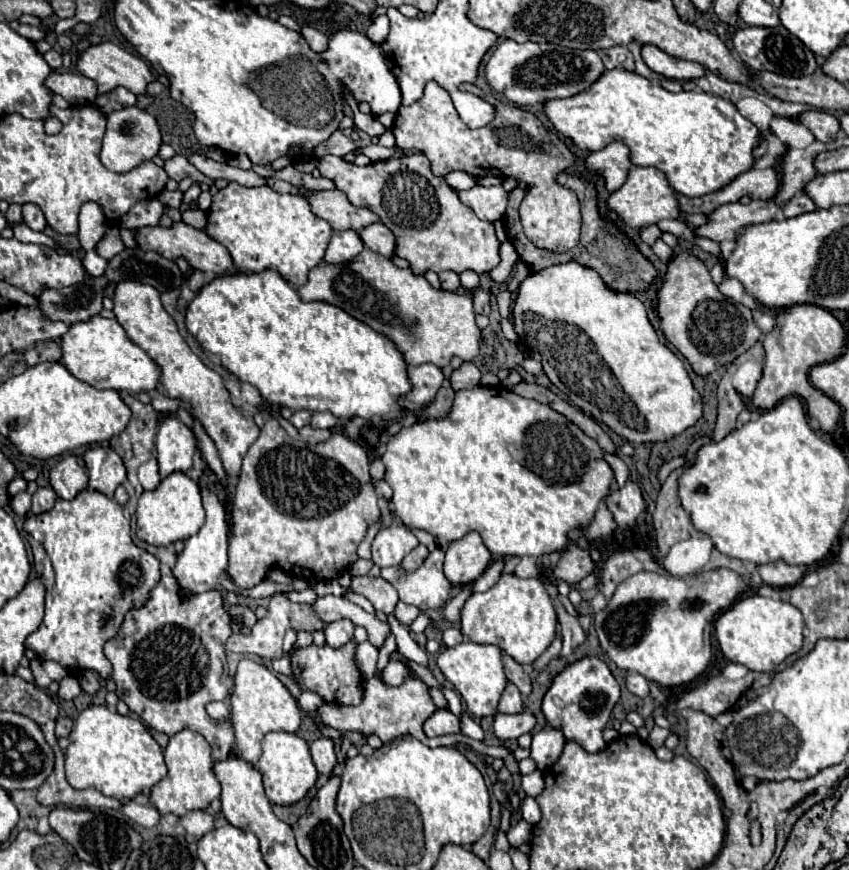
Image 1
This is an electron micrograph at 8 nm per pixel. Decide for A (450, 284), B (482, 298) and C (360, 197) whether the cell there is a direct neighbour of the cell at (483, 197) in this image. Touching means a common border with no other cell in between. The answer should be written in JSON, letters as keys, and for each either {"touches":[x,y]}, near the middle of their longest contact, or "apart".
{"A":"apart","B":"apart","C":{"touches":[471,209]}}

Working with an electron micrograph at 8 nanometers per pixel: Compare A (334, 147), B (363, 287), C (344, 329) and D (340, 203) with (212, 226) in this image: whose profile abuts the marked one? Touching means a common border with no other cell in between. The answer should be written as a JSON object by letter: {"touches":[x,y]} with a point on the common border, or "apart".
{"A":"apart","B":{"touches":[308,272]},"C":{"touches":[268,268]},"D":{"touches":[317,215]}}

